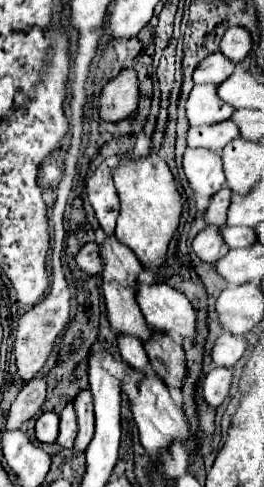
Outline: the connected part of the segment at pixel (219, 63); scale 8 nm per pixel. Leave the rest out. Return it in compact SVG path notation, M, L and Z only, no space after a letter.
M215 52L207 56L193 72L193 82L195 84L215 84L219 86L223 80L227 80L235 70L235 64L227 60L221 52Z

